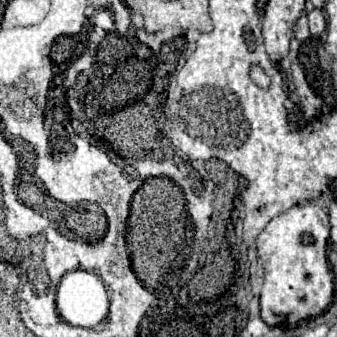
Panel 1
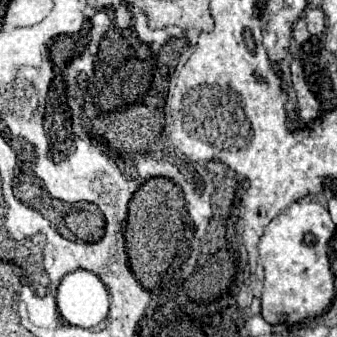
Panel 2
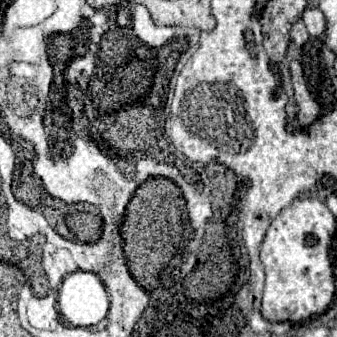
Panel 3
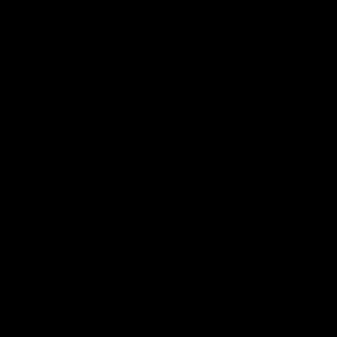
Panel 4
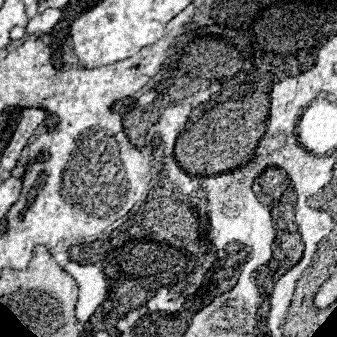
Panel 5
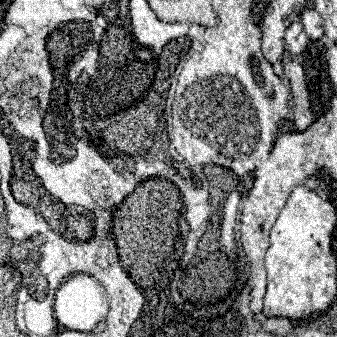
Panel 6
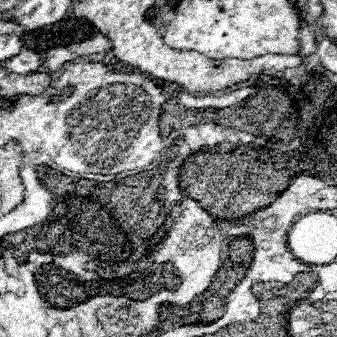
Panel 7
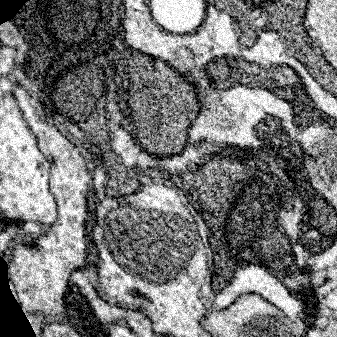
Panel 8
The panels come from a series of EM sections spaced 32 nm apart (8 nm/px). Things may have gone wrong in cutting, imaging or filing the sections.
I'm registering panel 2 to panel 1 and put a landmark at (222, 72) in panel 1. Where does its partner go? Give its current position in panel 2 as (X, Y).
(222, 72)

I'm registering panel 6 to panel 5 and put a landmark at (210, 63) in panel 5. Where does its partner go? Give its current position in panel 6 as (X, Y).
(207, 275)

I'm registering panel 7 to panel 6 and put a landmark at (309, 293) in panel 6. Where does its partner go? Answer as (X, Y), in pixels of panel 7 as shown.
(271, 11)

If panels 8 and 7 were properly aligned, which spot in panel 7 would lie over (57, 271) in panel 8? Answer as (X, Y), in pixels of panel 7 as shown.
(115, 26)

